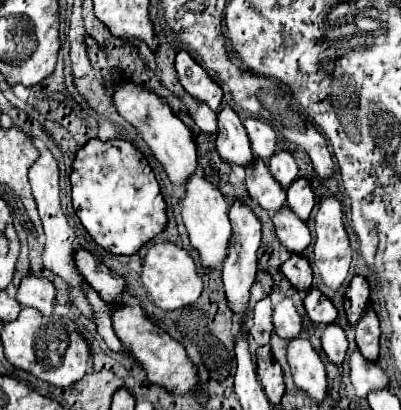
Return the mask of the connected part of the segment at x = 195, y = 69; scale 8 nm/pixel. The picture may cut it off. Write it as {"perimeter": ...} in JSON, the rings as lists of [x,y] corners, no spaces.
{"perimeter":[[[179,52],[175,60],[175,70],[179,76],[179,84],[199,102],[207,104],[213,112],[219,112],[221,108],[221,88],[217,82],[211,80],[211,76],[187,54]]]}

